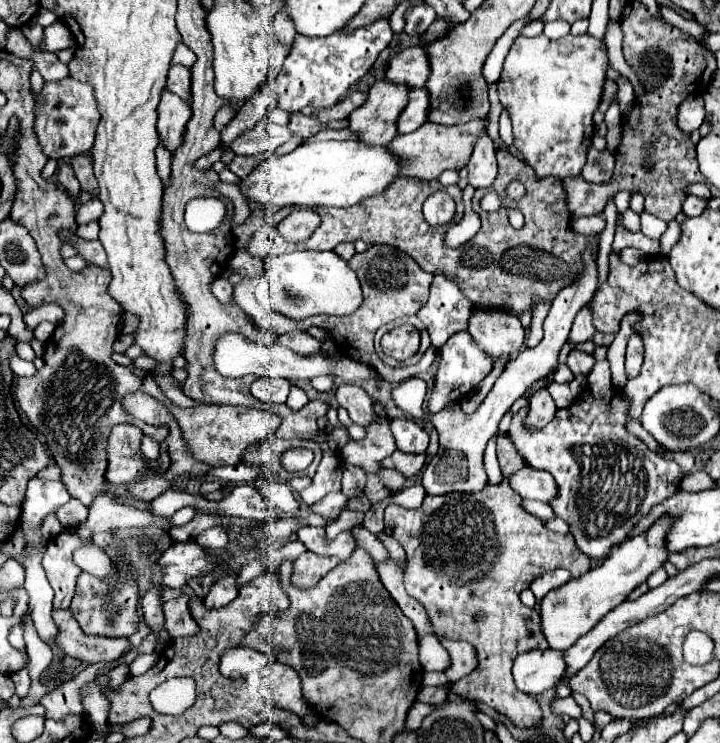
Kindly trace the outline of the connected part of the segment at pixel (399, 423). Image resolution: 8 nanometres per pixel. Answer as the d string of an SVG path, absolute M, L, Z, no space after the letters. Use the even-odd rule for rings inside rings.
M396 417L396 419L390 419L390 429L394 433L396 447L400 451L404 451L404 453L424 453L428 449L430 437L416 421Z

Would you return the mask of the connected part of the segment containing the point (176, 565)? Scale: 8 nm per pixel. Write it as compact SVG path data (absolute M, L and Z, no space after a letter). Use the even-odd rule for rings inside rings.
M194 541L174 543L158 557L156 563L162 569L162 585L172 589L182 589L190 579L214 569L214 559L208 557Z

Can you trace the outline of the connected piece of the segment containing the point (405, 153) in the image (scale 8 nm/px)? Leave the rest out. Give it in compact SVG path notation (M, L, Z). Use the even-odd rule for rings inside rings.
M486 119L478 121L468 121L462 125L446 127L446 125L436 125L436 123L424 123L424 127L418 127L416 131L408 135L396 135L392 143L388 145L388 151L400 159L400 175L402 177L414 177L414 179L436 179L444 169L460 169L466 167L472 147L478 139L478 135L486 129Z

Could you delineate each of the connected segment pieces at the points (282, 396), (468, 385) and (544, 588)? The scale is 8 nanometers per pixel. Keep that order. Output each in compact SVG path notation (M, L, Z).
M258 378L252 383L252 395L262 403L280 405L286 403L290 393L290 382L287 379L271 380Z
M468 331L456 333L452 339L448 339L448 343L438 347L436 353L440 355L440 363L438 363L438 371L434 377L432 395L428 399L428 413L432 415L436 411L442 411L452 401L462 401L492 371L492 365L494 365L492 357L480 351L480 347L472 339L472 335L468 335Z
M556 569L556 571L548 571L548 573L544 573L544 575L540 575L532 585L530 585L530 589L532 589L532 593L534 593L534 597L540 601L548 591L552 591L552 589L556 589L556 587L560 587L560 585L564 585L566 581L570 579L570 573L566 571L566 569Z

